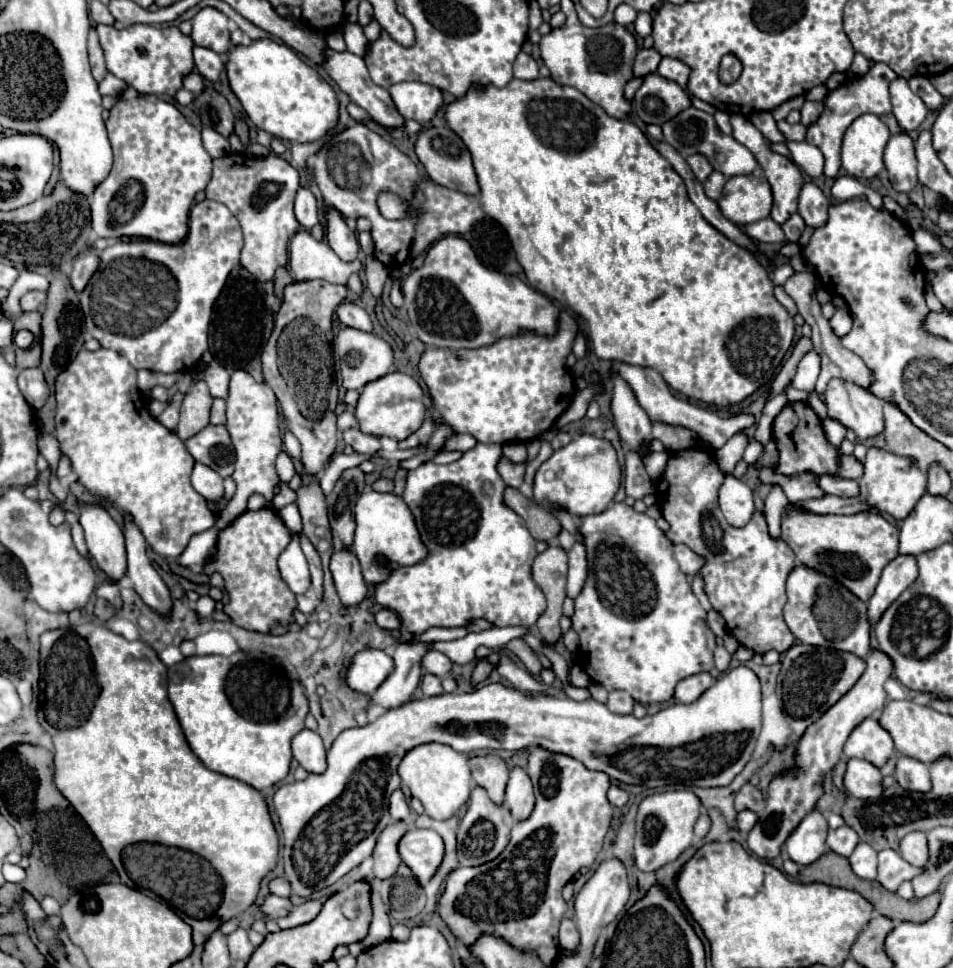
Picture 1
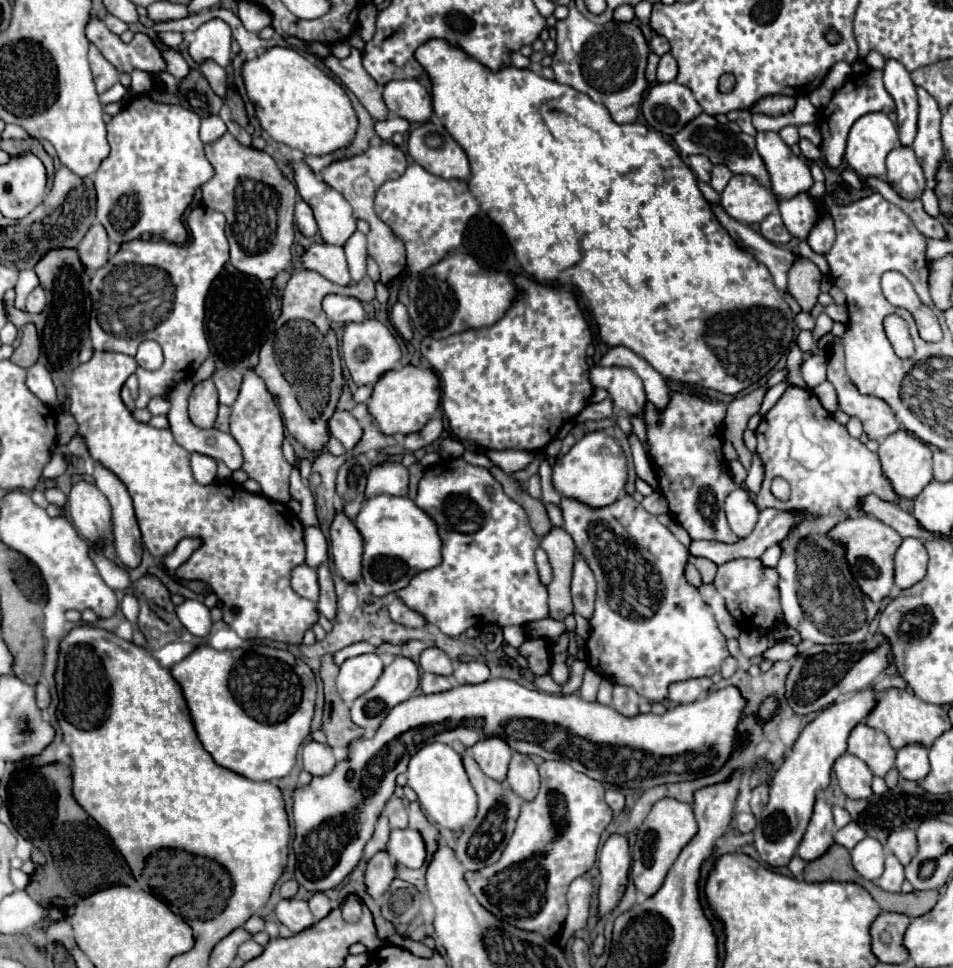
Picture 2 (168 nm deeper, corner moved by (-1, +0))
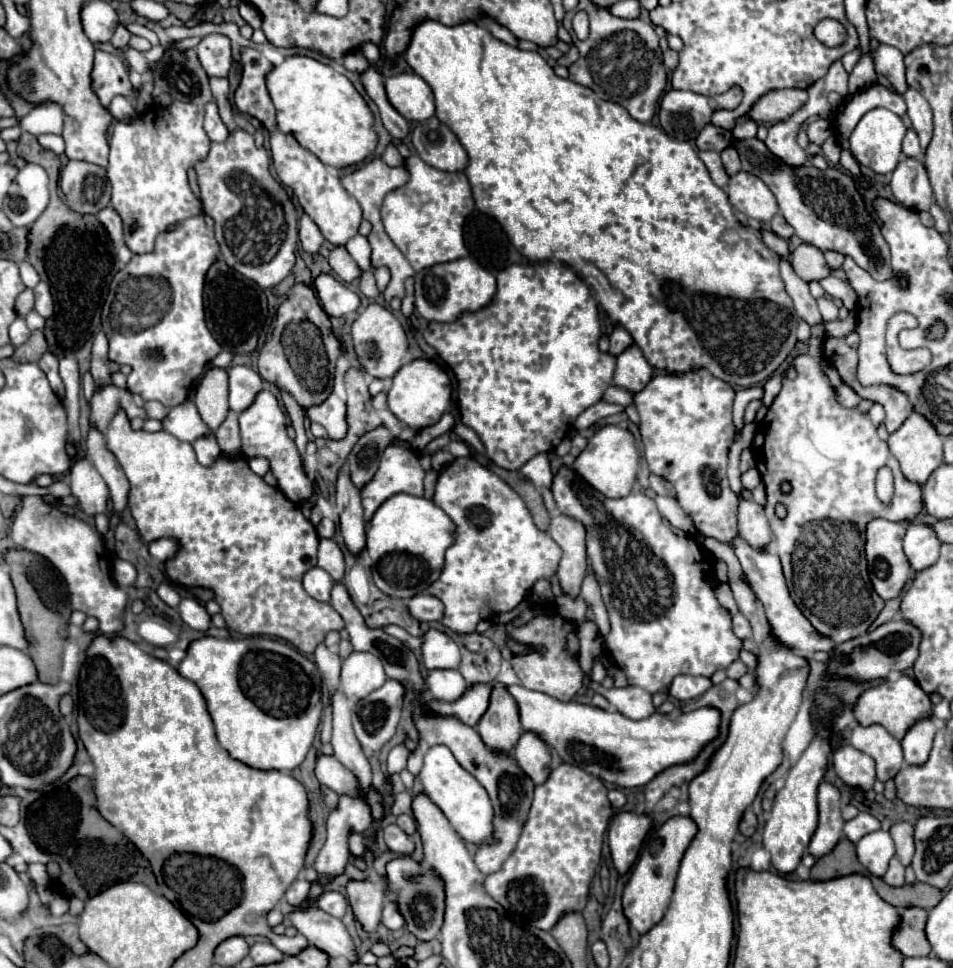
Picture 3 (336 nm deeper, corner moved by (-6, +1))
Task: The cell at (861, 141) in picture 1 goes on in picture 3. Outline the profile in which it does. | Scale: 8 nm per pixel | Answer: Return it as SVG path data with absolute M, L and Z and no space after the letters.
M878 107L878 109L868 111L862 117L862 121L858 121L858 125L852 131L848 143L850 143L852 155L856 157L856 161L860 165L866 165L866 167L874 169L876 173L890 173L890 171L896 169L898 161L902 159L902 139L904 139L904 135L906 135L904 121L896 113L892 113L884 107Z

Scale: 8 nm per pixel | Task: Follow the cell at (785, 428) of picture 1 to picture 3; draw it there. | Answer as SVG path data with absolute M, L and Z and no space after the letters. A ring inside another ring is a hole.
M798 355L792 361L792 367L796 369L798 377L782 379L780 393L770 405L766 417L756 427L752 453L768 495L764 509L774 531L772 549L782 563L790 595L798 609L822 635L836 643L844 643L862 635L884 607L884 601L878 597L868 577L868 563L864 553L866 525L876 517L912 523L922 511L922 487L904 477L896 457L888 451L886 441L878 437L868 413L858 411L858 407L848 409L838 403L834 387L814 357ZM880 467L890 467L894 473L894 497L890 505L884 505L876 497L874 481ZM784 481L790 483L790 493L782 493L780 485ZM776 503L784 503L788 507L786 519L778 519L774 515Z

